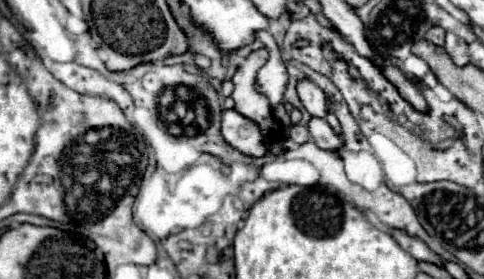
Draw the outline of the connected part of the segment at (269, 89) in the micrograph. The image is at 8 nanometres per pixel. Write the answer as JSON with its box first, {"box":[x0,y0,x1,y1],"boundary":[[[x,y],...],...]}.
{"box":[256,32,288,108],"boundary":[[[260,32],[258,40],[262,40],[264,46],[270,50],[270,58],[268,58],[268,62],[262,66],[262,70],[258,72],[258,82],[256,82],[256,86],[258,86],[258,90],[260,90],[262,94],[268,96],[270,106],[276,108],[276,106],[282,102],[284,90],[286,90],[286,84],[288,84],[286,66],[284,66],[282,58],[280,58],[280,50],[278,50],[274,38],[268,40],[268,32]]]}

